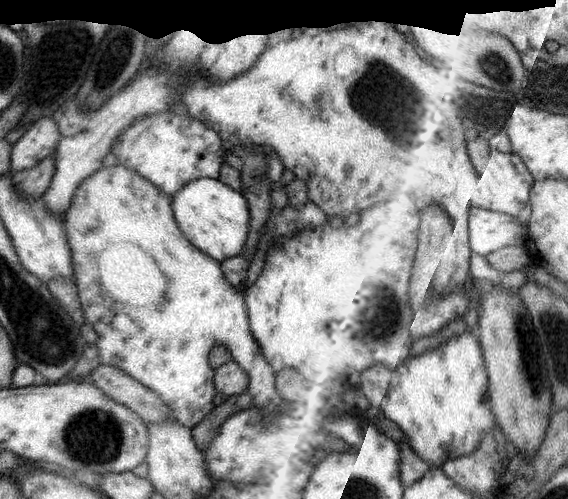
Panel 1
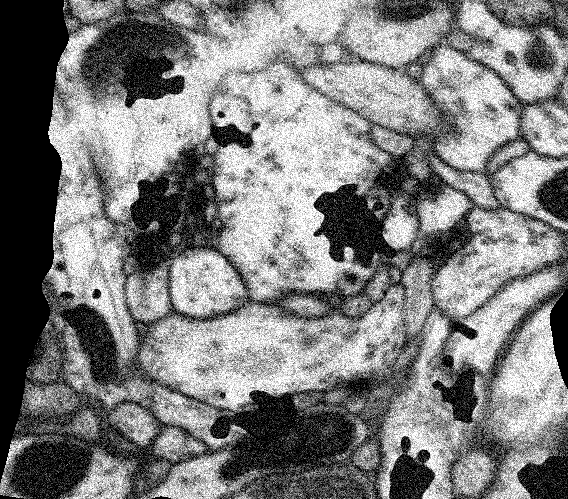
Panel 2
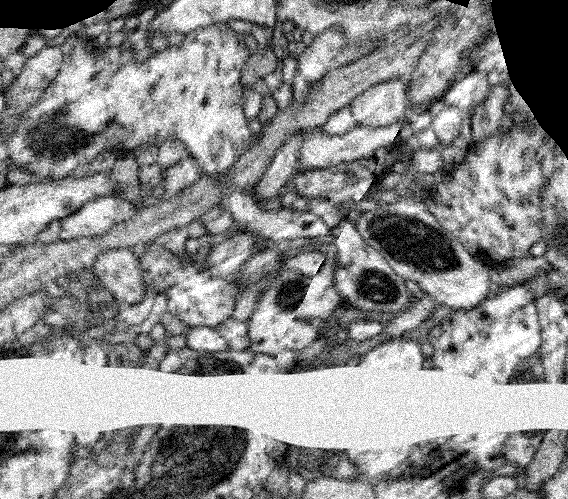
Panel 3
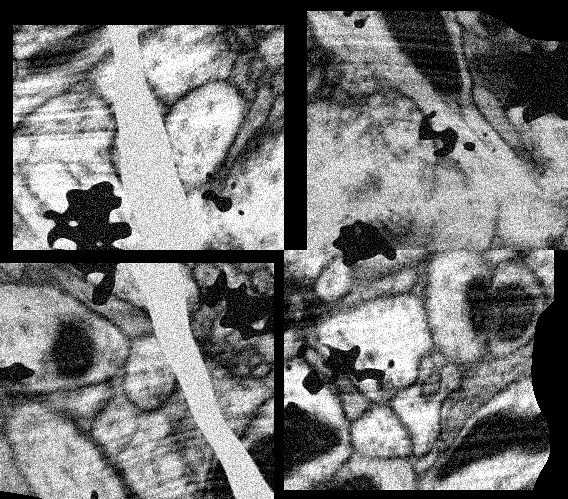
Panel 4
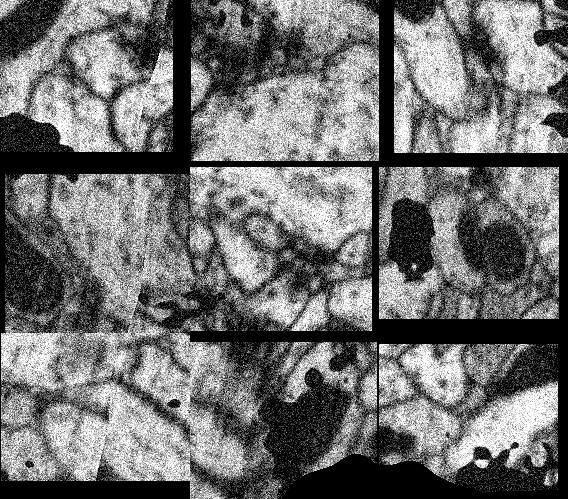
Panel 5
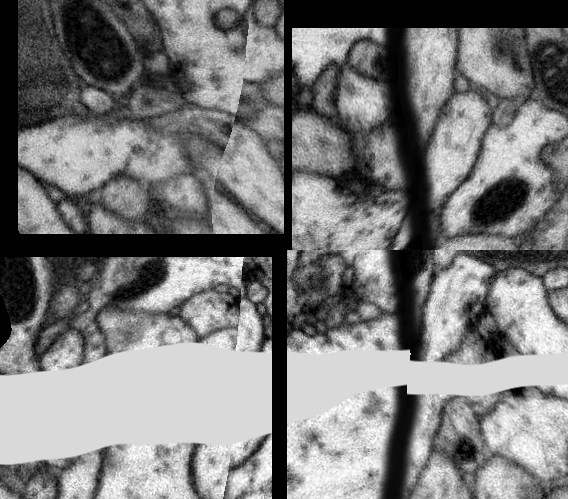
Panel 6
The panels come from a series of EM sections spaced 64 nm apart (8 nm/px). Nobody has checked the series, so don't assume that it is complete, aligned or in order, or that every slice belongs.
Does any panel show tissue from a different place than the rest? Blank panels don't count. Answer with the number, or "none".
3

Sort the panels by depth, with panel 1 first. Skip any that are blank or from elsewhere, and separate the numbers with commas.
1, 4, 5, 2, 6

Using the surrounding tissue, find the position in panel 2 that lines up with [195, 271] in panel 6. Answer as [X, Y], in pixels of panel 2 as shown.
[104, 286]

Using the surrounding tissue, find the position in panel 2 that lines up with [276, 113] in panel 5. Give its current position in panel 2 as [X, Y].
[252, 187]

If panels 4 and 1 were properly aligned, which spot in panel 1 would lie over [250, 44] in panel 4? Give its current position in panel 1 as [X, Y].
[229, 151]

